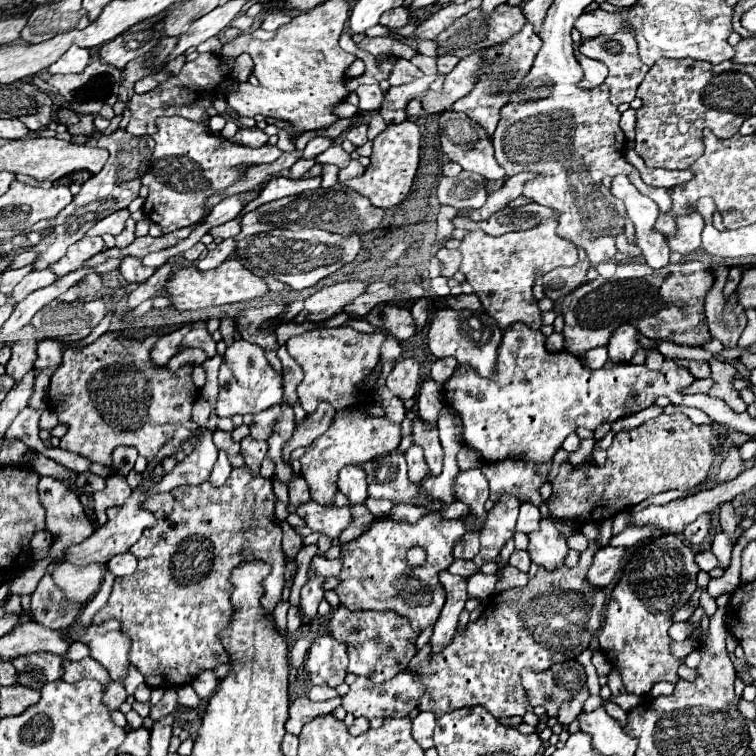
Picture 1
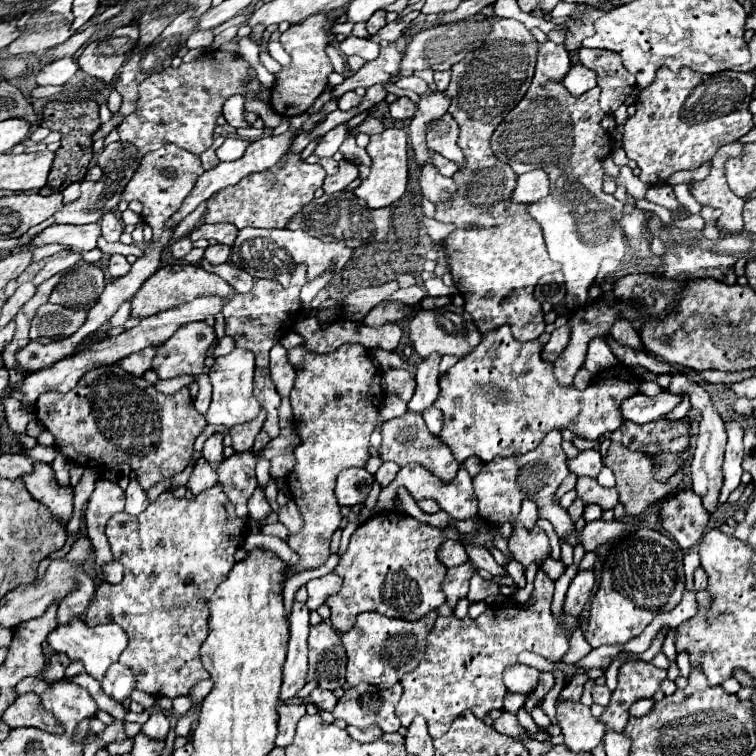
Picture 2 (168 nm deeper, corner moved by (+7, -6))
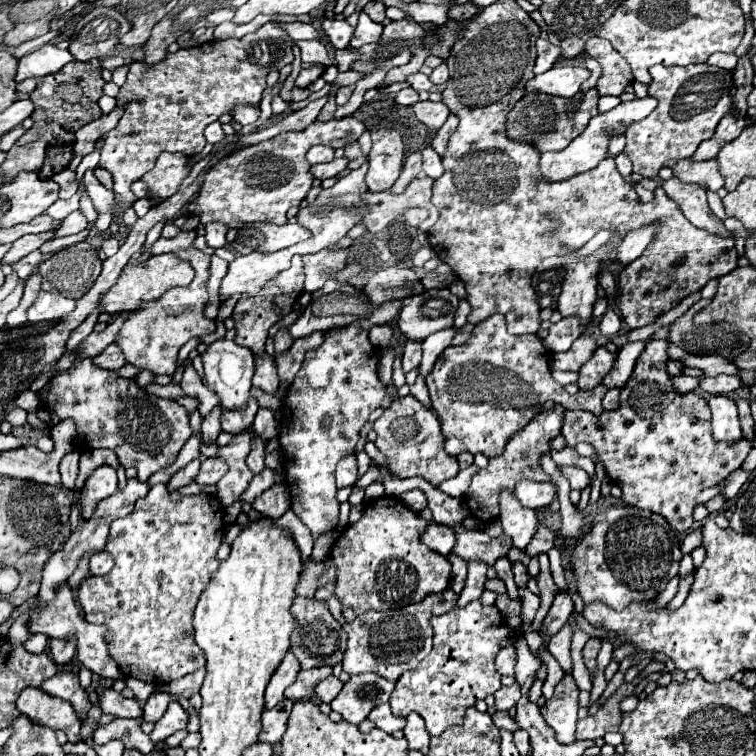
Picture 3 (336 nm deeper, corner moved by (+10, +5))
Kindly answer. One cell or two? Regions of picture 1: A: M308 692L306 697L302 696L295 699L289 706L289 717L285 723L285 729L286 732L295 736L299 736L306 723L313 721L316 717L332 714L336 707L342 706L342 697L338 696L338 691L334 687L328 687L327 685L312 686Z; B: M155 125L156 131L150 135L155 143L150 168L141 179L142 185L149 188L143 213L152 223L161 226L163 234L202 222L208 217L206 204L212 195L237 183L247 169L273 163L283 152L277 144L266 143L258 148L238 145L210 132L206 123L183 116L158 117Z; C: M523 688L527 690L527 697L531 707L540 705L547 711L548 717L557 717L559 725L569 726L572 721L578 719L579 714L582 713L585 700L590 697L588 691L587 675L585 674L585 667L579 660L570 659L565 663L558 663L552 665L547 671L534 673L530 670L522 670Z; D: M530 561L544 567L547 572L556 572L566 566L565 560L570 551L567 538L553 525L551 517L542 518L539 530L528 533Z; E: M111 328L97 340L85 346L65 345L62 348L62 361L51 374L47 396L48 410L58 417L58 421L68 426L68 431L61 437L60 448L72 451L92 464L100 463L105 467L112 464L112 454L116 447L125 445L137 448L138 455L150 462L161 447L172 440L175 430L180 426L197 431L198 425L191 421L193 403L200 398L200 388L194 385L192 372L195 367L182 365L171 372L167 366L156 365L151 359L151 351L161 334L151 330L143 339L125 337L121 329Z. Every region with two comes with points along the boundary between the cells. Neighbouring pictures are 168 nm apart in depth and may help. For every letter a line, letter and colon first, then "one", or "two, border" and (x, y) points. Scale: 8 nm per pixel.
A: two, border (337, 696), (321, 701), (313, 701), (306, 697)
B: one
C: two, border (585, 686), (558, 709), (557, 717)
D: one
E: one

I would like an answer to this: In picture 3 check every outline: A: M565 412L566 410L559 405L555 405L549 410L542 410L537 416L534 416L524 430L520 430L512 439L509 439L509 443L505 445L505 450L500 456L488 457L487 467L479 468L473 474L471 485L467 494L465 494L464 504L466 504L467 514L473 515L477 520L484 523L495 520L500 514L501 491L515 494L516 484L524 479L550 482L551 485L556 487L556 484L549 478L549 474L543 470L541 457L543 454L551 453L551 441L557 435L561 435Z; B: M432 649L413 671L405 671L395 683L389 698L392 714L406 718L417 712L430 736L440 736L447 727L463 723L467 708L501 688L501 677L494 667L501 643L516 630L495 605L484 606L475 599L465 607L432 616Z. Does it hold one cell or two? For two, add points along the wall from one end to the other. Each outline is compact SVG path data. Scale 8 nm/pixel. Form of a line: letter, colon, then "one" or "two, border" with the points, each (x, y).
A: one
B: one

